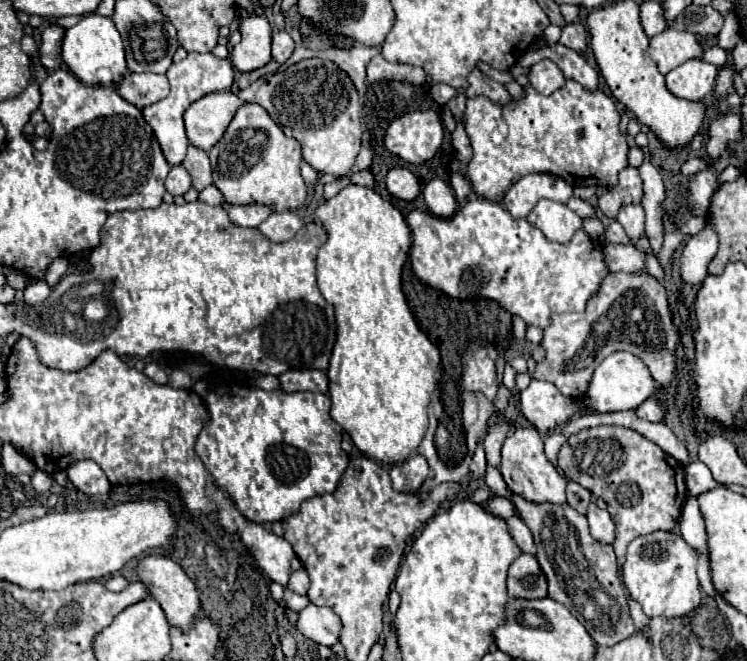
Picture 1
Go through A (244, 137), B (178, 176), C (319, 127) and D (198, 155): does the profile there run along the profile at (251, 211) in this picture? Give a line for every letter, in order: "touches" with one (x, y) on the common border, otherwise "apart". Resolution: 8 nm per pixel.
A: touches (252, 203)
B: apart
C: apart
D: apart

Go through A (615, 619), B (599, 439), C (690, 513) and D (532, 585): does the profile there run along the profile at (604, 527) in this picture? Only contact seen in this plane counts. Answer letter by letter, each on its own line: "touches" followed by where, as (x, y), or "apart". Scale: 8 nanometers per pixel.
A: touches (592, 536)
B: touches (615, 525)
C: apart
D: apart

